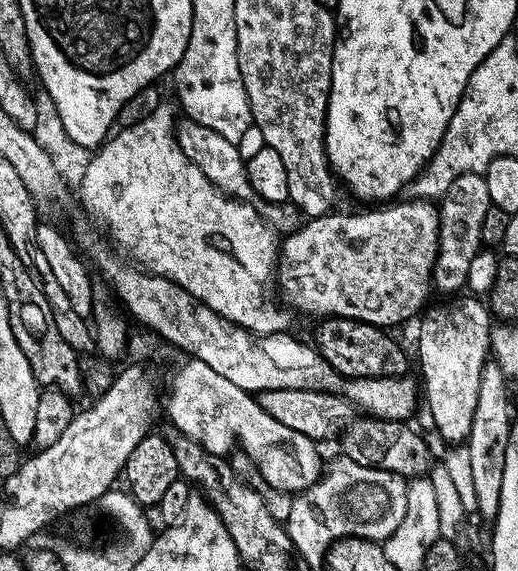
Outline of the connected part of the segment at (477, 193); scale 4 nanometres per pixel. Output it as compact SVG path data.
M483 174L457 176L443 195L439 216L438 258L435 259L433 273L433 286L436 291L439 289L459 292L464 289L467 269L481 246L481 220L485 220L485 212L491 207L489 187L485 184Z

